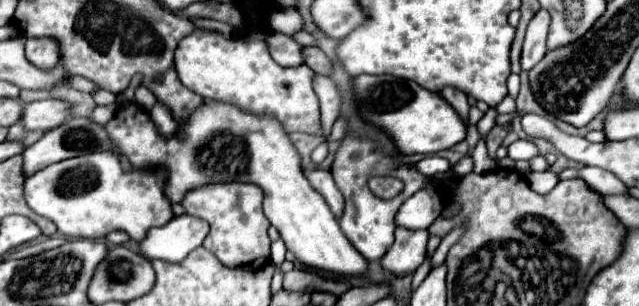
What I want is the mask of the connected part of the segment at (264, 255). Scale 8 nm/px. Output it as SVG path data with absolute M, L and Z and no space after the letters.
M208 183L186 191L180 205L188 215L208 221L210 233L204 239L204 247L214 253L222 265L256 271L270 259L270 237L266 231L271 224L263 212L263 198L263 191L252 183Z

